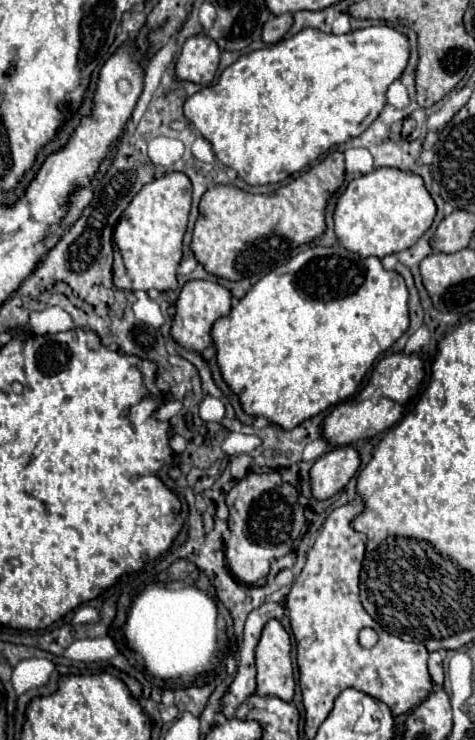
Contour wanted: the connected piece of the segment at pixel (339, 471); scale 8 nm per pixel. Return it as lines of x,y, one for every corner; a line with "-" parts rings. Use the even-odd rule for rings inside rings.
339,446
323,454
319,460
315,460
309,472
313,496
317,500
327,500
343,490
357,472
359,464
359,454
351,446

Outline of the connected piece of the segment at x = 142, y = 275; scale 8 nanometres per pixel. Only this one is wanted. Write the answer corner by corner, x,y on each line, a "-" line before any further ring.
169,172
145,184
125,208
115,226
113,240
133,280
133,290
175,290
177,266
181,262
183,234
191,208
191,180
183,172

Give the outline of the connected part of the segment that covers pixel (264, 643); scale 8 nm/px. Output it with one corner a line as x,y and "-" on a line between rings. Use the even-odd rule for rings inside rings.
269,620
265,624
255,648
255,666
259,696
277,696
283,702
293,700
295,680
291,666
291,642
279,620

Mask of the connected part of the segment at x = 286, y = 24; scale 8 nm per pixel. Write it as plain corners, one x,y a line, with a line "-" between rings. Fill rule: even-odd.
279,14
279,16
271,16
267,20
267,24
263,24
263,32
261,32
261,38
265,44
275,44
279,42
285,32
291,28
293,24
293,16
291,14

